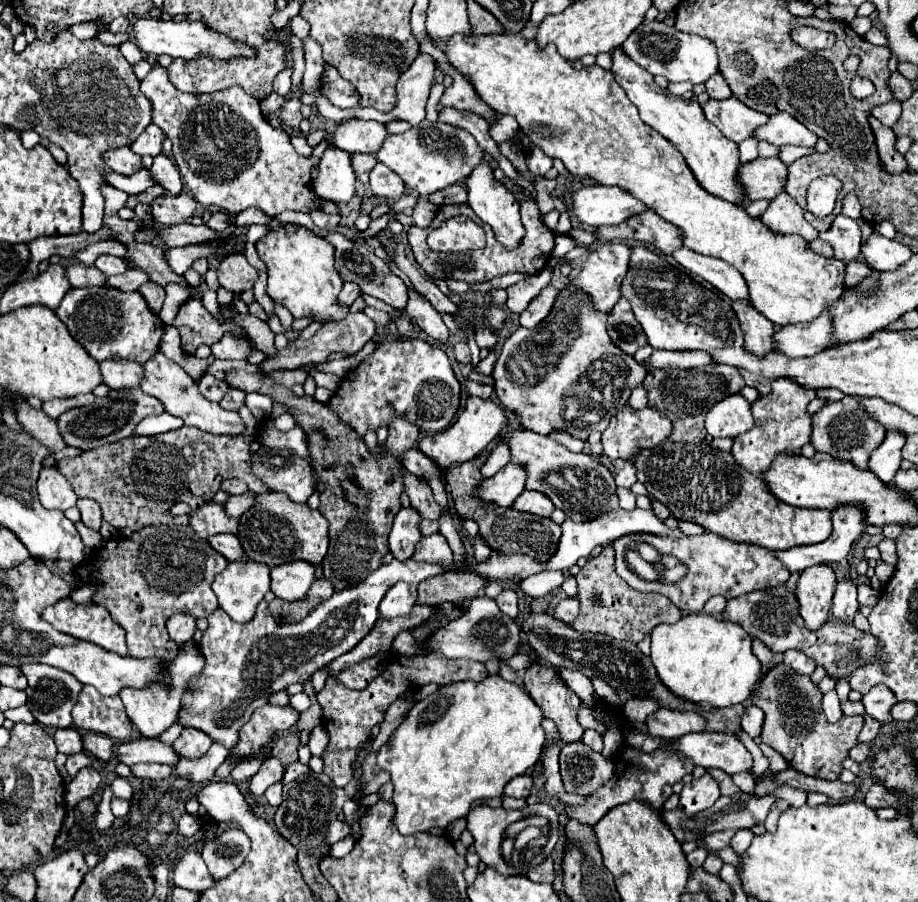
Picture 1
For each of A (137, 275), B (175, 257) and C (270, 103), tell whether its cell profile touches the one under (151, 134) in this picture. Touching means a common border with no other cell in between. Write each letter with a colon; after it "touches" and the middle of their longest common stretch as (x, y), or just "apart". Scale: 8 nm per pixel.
A: apart
B: apart
C: apart

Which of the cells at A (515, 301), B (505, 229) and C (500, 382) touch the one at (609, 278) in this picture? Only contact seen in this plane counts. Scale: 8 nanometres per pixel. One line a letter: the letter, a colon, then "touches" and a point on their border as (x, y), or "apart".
A: apart
B: apart
C: touches (587, 298)

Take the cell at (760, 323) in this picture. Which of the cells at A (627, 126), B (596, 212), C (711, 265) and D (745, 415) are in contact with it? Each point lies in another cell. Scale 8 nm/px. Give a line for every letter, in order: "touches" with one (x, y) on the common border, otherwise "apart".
A: touches (761, 314)
B: apart
C: touches (739, 300)
D: apart

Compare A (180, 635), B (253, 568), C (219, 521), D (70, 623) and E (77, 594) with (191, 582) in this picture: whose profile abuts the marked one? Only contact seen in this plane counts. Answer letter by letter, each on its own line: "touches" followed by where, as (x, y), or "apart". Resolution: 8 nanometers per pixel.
A: touches (167, 620)
B: touches (213, 582)
C: touches (196, 532)
D: touches (115, 623)
E: touches (92, 590)

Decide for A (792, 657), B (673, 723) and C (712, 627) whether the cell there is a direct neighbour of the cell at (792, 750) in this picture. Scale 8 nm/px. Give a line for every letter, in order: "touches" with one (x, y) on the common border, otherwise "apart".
A: touches (793, 670)
B: apart
C: touches (757, 684)

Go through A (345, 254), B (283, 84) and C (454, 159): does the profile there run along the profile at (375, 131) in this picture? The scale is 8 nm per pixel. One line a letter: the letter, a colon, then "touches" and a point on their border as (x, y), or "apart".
A: apart
B: apart
C: touches (381, 144)

